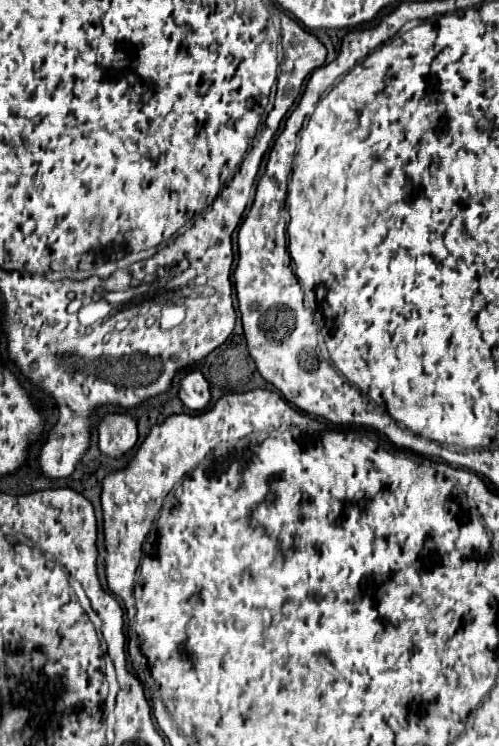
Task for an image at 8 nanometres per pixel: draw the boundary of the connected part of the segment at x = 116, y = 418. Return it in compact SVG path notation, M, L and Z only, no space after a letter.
M107 413L97 423L99 449L109 457L121 457L137 443L137 423L129 413Z

